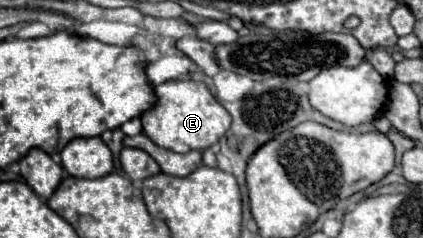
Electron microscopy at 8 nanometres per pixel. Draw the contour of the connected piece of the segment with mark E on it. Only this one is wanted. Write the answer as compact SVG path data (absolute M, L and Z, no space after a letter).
M171 80L155 86L157 104L155 108L141 114L143 132L161 148L171 152L191 152L205 150L213 146L231 126L231 114L217 102L203 82L195 80Z

